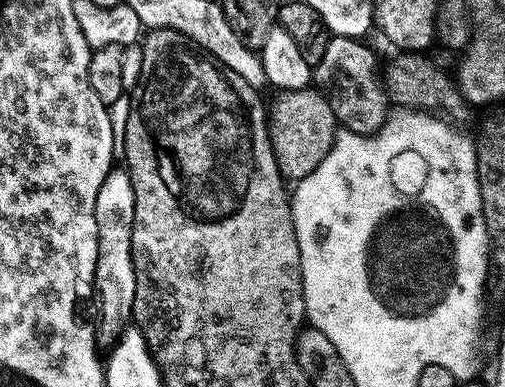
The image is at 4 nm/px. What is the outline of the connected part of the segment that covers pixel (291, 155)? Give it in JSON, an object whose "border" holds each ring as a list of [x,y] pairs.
{"border":[[[316,87],[300,88],[294,92],[281,92],[277,102],[277,117],[272,117],[269,137],[277,155],[277,165],[286,181],[296,182],[307,178],[337,140],[339,125],[329,99]]]}

